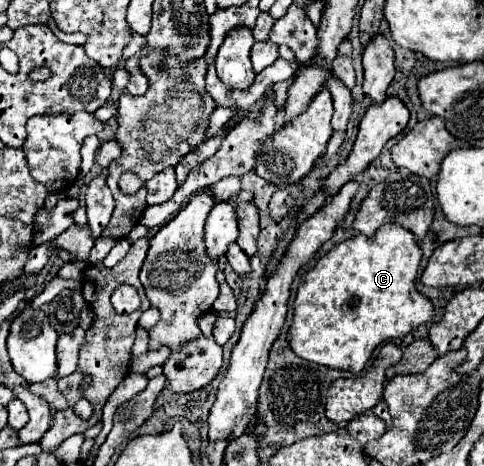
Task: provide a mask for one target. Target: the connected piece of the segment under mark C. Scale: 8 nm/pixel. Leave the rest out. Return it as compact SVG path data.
M382 225L374 237L354 235L342 243L336 243L316 265L302 275L302 281L294 299L294 321L288 331L290 349L312 363L360 373L372 351L388 339L404 337L412 327L418 327L432 319L434 309L430 299L416 291L416 277L422 259L422 251L412 233L400 229L400 225Z

